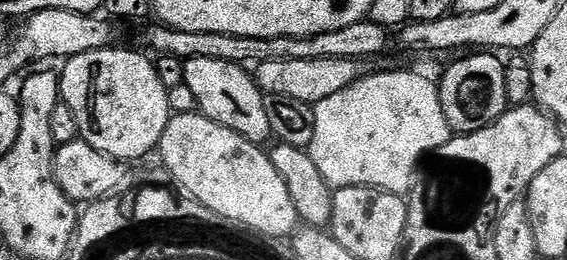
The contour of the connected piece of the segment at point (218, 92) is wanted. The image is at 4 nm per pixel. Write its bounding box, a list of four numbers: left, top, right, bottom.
[184,58,272,144]

